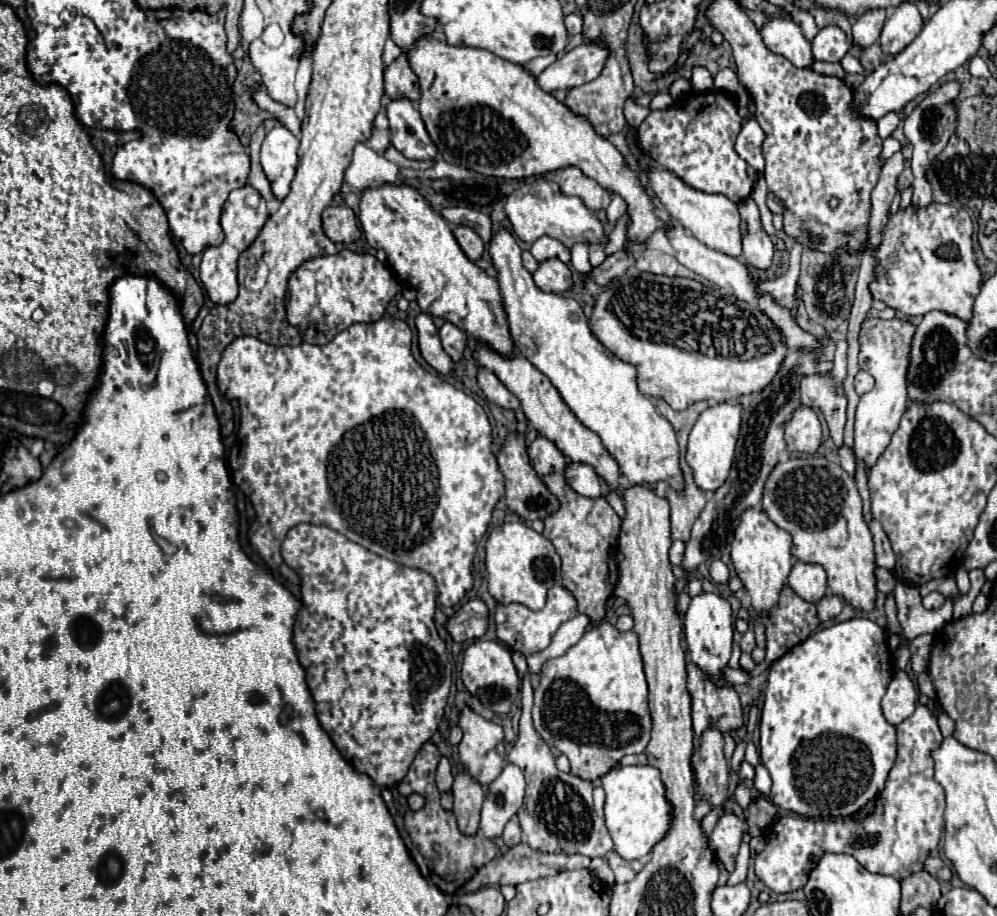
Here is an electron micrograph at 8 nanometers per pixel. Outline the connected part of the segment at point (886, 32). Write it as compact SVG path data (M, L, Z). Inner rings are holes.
M902 3L894 7L884 23L880 35L880 47L886 55L898 55L922 29L922 17L916 3Z

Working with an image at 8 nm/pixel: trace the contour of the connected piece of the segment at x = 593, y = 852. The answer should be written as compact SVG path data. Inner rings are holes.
M576 615L574 619L566 621L556 635L552 637L552 643L548 645L548 649L544 649L542 653L530 655L526 659L528 663L528 671L522 677L522 685L520 685L520 695L522 695L522 717L520 717L520 731L518 731L518 739L512 745L512 751L508 753L508 761L518 765L524 771L526 777L526 797L524 797L524 805L518 811L518 821L524 833L524 841L536 849L536 851L544 851L544 853L580 853L586 857L604 857L610 849L612 849L612 839L610 833L604 825L604 819L594 811L594 803L592 803L592 783L584 781L580 777L574 777L570 773L562 773L556 769L554 763L554 755L550 751L550 747L542 741L542 737L536 733L536 729L532 727L532 717L530 717L530 709L532 709L532 685L530 679L534 673L540 673L540 667L550 659L550 657L560 657L562 653L566 653L572 645L576 645L584 631L590 625L590 617L586 615Z

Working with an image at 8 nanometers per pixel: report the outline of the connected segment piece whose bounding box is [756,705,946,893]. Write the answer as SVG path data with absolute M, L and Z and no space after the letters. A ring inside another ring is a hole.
M916 705L916 711L898 727L898 757L888 775L886 789L862 821L852 819L806 819L798 815L780 817L766 833L768 845L756 857L756 875L776 893L802 889L812 867L810 855L850 853L872 873L890 875L898 881L924 869L924 861L938 847L944 829L944 793L934 781L932 751L942 743L936 715L928 705Z

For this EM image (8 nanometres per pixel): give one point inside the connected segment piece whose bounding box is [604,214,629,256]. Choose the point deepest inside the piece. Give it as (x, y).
(617, 239)

